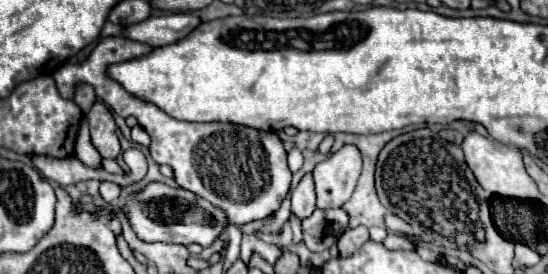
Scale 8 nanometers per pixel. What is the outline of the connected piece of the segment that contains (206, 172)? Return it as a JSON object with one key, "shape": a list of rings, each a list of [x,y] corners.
{"shape":[[[107,37],[93,49],[93,53],[83,63],[65,63],[57,69],[57,73],[53,75],[57,89],[65,99],[71,99],[75,83],[89,83],[95,87],[97,97],[103,99],[117,115],[133,115],[139,125],[151,135],[149,153],[153,161],[159,165],[169,165],[181,189],[193,191],[195,195],[201,195],[201,199],[213,203],[215,207],[221,207],[221,211],[229,215],[229,225],[245,225],[271,217],[279,209],[291,185],[291,171],[285,161],[287,153],[279,137],[271,131],[257,131],[231,123],[177,121],[165,115],[159,107],[131,97],[119,83],[111,81],[105,75],[107,65],[135,59],[149,51],[151,47],[143,43],[129,41],[123,37]]]}

